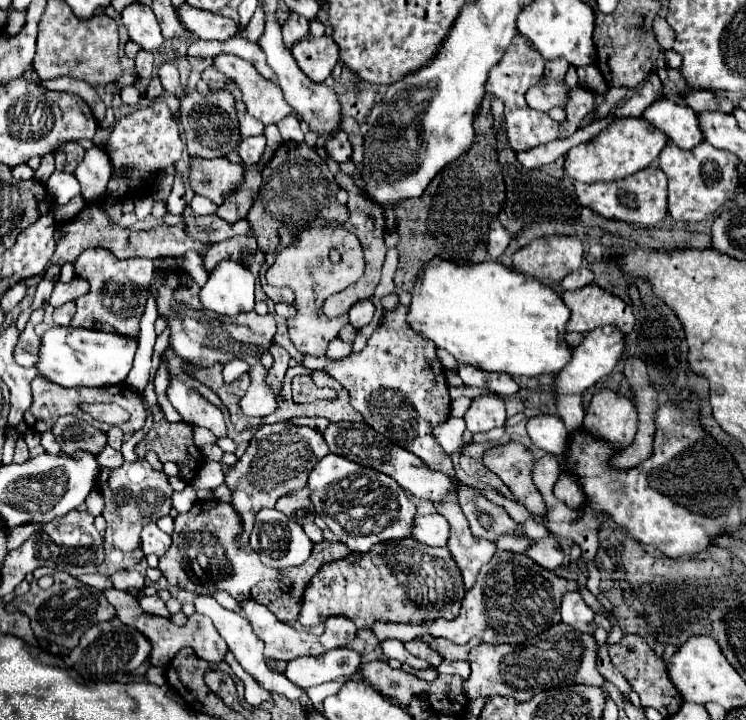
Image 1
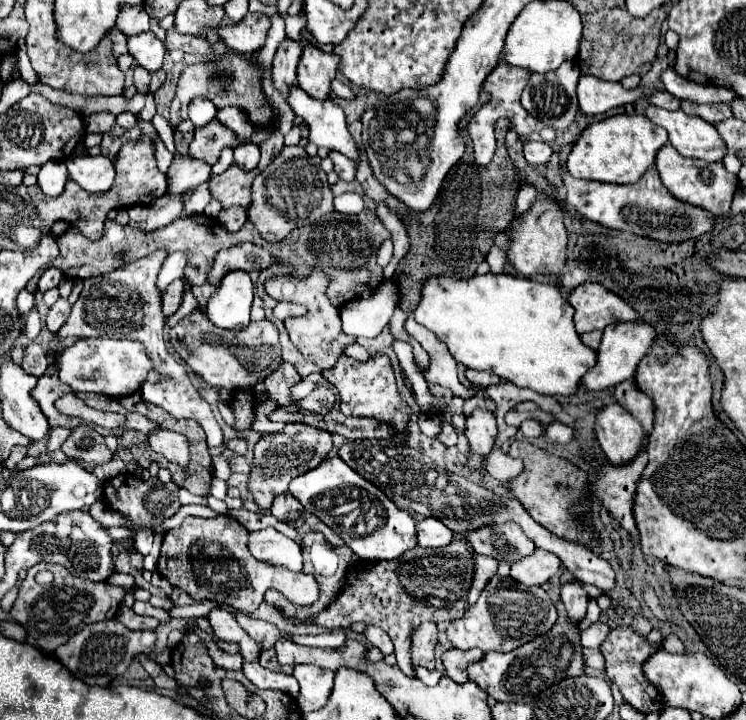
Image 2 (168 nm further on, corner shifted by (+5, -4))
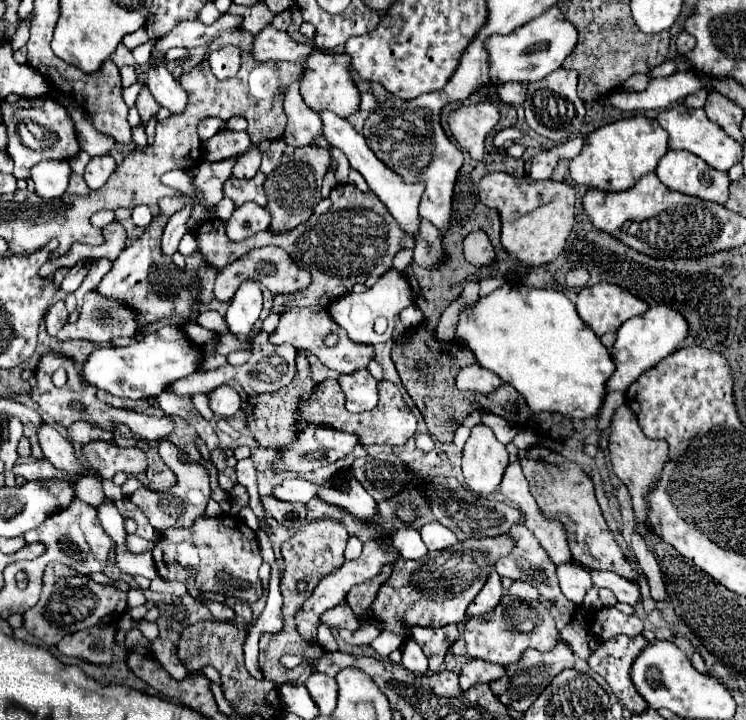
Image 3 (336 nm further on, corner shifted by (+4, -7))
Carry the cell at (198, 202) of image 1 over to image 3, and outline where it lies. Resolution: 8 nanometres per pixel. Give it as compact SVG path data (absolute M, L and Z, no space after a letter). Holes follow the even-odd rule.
M222 198L222 202L214 208L214 216L220 218L220 220L228 220L234 212L234 204L228 200L228 198Z

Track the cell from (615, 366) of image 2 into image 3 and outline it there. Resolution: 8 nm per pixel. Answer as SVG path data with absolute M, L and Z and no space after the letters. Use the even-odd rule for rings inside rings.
M658 306L658 308L650 308L646 310L642 316L630 318L626 320L626 324L622 324L616 332L616 342L610 350L612 362L616 366L614 374L606 380L606 390L620 390L626 392L628 386L648 368L656 366L662 358L666 358L668 354L672 354L676 350L676 346L686 338L688 332L688 324L686 320L672 308L666 306Z

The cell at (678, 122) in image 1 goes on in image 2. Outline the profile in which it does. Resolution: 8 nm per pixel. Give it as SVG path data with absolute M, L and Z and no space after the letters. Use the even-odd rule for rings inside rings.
M653 105L647 109L647 117L667 129L669 143L683 157L697 157L709 163L723 161L725 141L721 141L721 135L711 123L683 111L667 111Z

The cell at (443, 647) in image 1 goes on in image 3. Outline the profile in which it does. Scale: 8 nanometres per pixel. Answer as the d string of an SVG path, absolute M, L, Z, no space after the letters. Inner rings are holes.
M470 660L460 670L460 688L468 690L470 686L480 684L480 682L488 684L492 680L498 680L502 674L504 674L504 666L500 666L500 664Z

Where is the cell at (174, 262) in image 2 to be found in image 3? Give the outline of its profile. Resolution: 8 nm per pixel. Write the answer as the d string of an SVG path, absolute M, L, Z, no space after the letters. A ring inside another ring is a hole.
M188 230L188 232L186 232L186 236L180 240L178 252L180 252L182 256L190 256L190 254L194 254L194 252L196 252L196 240L194 240L192 230Z

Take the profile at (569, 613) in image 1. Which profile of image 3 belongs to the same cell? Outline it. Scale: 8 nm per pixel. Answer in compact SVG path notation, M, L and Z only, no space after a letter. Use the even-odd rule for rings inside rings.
M562 564L558 566L558 580L560 580L560 590L562 594L574 602L576 606L584 602L586 592L592 588L592 580L586 568L578 564Z

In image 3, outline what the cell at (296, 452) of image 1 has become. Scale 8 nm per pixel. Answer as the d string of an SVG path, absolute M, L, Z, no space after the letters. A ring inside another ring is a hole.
M306 424L302 430L298 430L298 434L294 436L294 440L286 446L282 446L276 452L276 458L272 462L272 468L276 472L312 472L320 466L328 466L334 464L336 460L344 458L346 454L350 454L354 450L354 446L358 444L356 436L346 434L346 432L338 432L326 426L316 426L316 424Z

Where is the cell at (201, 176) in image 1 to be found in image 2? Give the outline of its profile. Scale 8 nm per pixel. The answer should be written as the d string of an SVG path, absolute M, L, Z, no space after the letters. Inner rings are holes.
M231 165L225 173L215 175L209 181L209 191L213 199L219 199L223 207L249 207L251 205L251 185L253 179L257 177L257 169L253 171L243 171L237 165Z

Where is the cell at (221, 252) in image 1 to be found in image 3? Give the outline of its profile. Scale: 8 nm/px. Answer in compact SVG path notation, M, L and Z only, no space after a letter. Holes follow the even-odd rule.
M276 246L254 248L248 254L240 256L236 262L228 264L218 274L214 284L214 296L218 300L230 300L242 280L254 280L258 284L264 284L268 290L272 290L272 294L282 294L282 292L296 292L306 288L310 284L310 272L300 268L290 256L286 256L286 252L282 252L282 248L276 248Z

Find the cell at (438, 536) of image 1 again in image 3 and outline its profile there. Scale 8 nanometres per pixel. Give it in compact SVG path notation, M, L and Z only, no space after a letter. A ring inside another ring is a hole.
M430 522L430 524L424 524L420 528L420 536L426 544L426 548L430 552L438 552L438 550L444 550L444 548L450 548L452 544L456 544L456 536L454 532L450 532L446 526L442 526L440 522Z

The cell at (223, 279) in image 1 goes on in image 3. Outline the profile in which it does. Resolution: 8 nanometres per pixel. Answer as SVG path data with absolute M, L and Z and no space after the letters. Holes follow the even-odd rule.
M244 280L238 286L234 298L230 300L230 306L224 316L228 330L234 336L246 336L254 328L260 310L262 310L262 292L258 284L252 280Z

